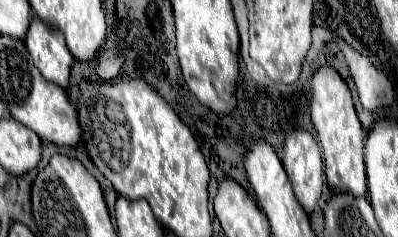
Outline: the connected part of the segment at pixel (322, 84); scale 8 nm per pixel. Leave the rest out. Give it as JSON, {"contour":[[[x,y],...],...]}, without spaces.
{"contour":[[[321,67],[313,77],[311,121],[323,153],[327,183],[337,193],[353,193],[353,197],[367,195],[367,173],[364,163],[365,130],[361,127],[349,87],[331,67]]]}

